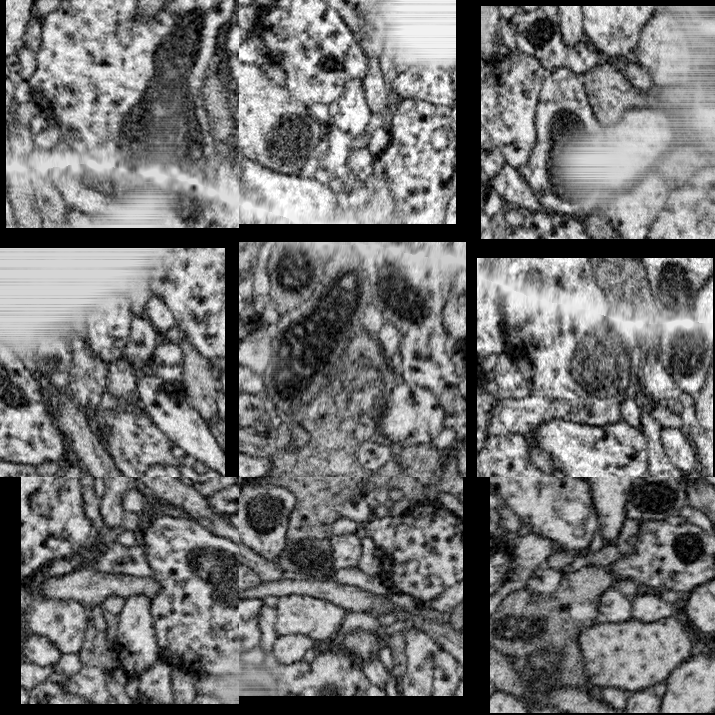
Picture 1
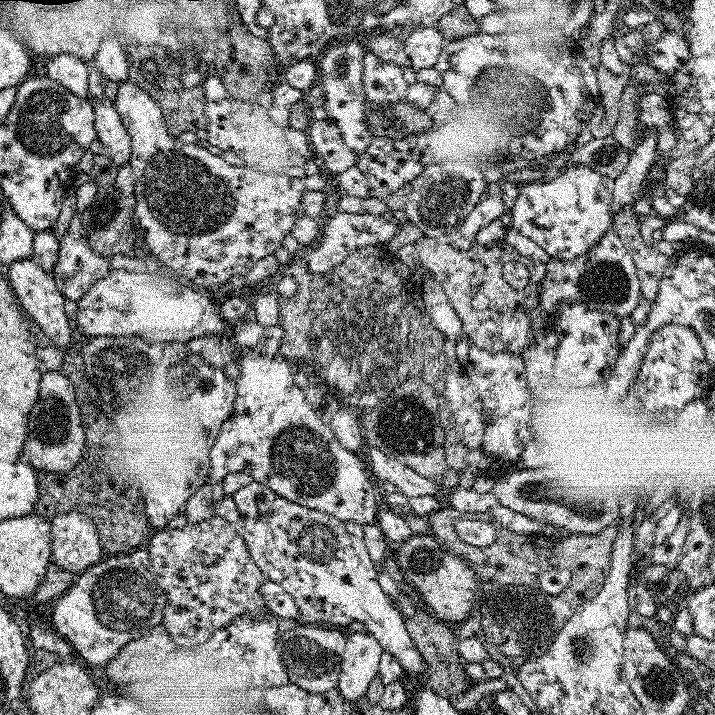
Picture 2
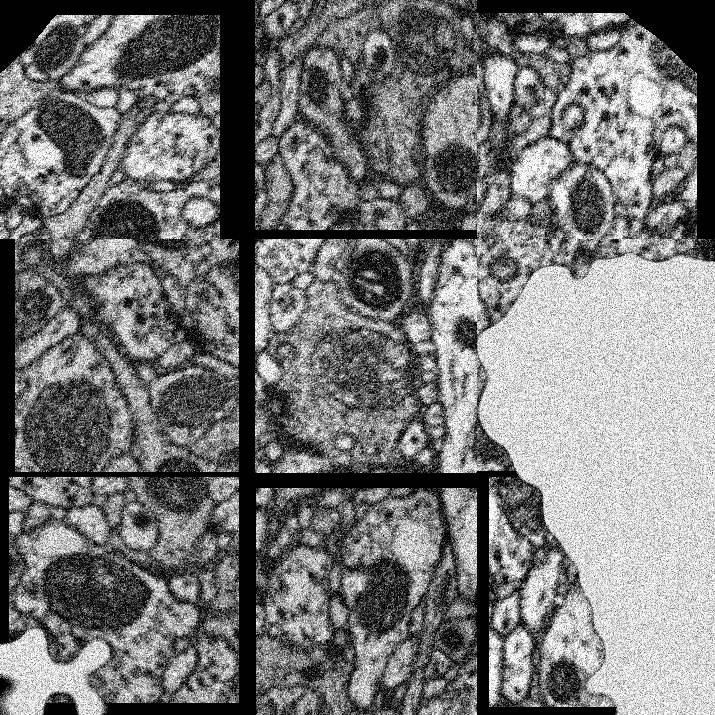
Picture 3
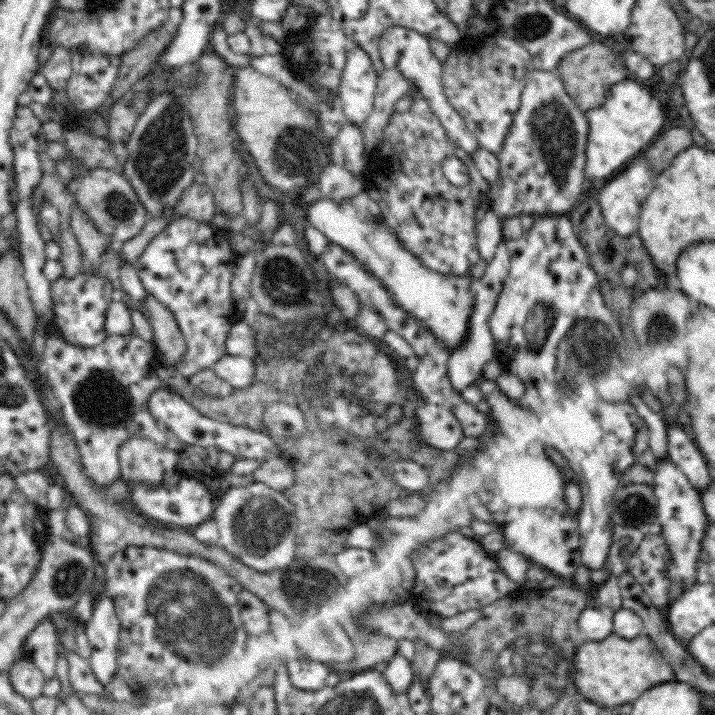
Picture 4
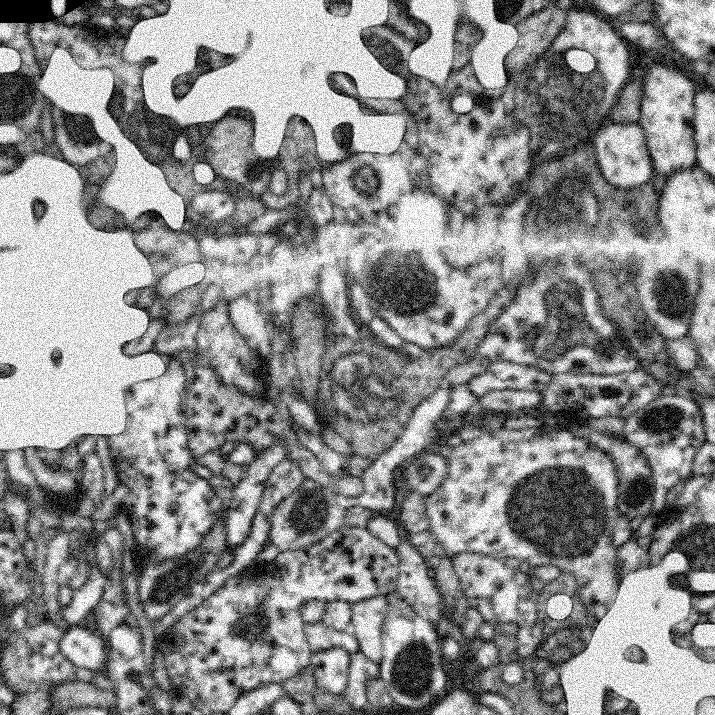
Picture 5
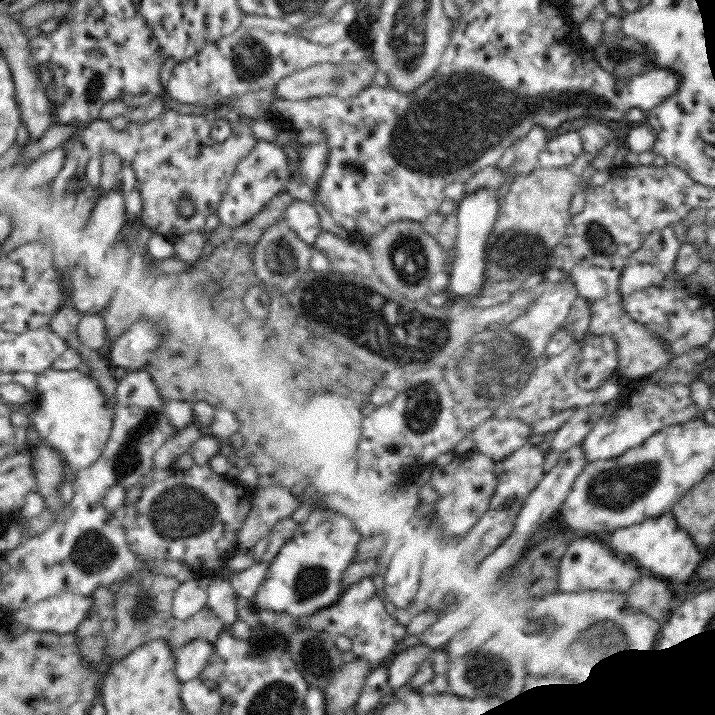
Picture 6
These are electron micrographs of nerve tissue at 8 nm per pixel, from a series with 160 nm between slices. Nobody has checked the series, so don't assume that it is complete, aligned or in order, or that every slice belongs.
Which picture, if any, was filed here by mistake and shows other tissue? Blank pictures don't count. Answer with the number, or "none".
none

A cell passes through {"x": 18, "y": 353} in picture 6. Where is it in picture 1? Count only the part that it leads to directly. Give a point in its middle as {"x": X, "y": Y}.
{"x": 242, "y": 633}

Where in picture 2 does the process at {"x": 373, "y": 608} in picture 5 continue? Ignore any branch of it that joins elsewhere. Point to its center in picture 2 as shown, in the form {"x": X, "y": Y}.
{"x": 383, "y": 83}

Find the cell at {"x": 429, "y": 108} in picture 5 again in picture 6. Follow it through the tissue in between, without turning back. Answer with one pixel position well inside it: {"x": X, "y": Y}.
{"x": 647, "y": 482}

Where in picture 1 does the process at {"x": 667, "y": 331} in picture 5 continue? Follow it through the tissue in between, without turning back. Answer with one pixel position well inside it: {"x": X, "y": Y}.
{"x": 687, "y": 348}

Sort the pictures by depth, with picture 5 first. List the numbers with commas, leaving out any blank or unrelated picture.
5, 2, 3, 4, 1, 6

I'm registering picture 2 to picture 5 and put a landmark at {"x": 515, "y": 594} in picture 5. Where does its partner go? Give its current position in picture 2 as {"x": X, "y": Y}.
{"x": 228, "y": 124}

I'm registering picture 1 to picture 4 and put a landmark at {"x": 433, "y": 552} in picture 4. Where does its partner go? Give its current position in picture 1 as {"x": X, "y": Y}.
{"x": 408, "y": 531}

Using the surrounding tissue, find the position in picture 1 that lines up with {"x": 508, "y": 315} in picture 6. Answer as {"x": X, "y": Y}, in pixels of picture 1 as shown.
{"x": 343, "y": 173}

